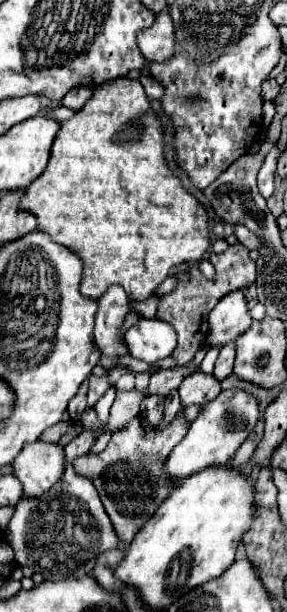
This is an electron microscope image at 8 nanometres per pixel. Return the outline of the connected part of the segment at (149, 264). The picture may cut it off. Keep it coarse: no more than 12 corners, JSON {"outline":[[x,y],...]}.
{"outline":[[139,80],[61,130],[23,210],[81,292],[155,294],[209,250]]}

